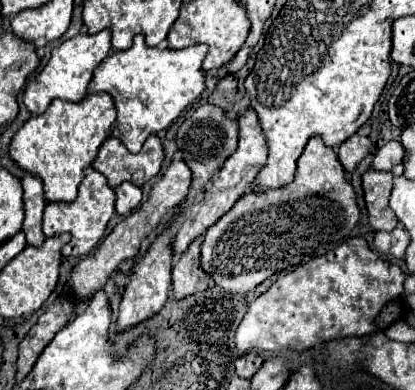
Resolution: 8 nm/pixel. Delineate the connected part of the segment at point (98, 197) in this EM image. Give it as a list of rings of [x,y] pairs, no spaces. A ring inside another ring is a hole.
[[[88,166],[84,170],[84,174],[86,176],[80,184],[78,198],[74,202],[50,202],[44,210],[42,230],[46,236],[54,236],[54,234],[62,234],[62,232],[72,234],[72,240],[62,248],[62,256],[86,256],[92,248],[96,248],[96,244],[104,236],[108,220],[116,214],[116,210],[114,210],[116,192],[114,192],[114,188],[108,186],[106,176],[96,172],[92,166]]]

